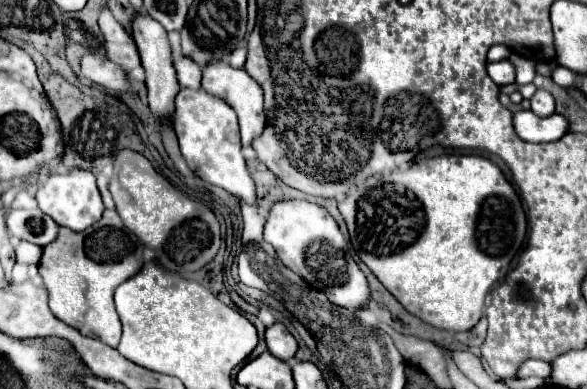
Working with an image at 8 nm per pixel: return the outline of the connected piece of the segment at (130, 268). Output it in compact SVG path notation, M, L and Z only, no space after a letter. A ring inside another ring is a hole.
M106 209L102 219L92 227L76 233L60 227L58 237L44 247L38 263L40 275L50 295L50 309L66 325L84 335L98 337L110 347L118 347L122 325L114 309L114 289L128 277L136 275L144 265L142 243L128 231L114 209Z

